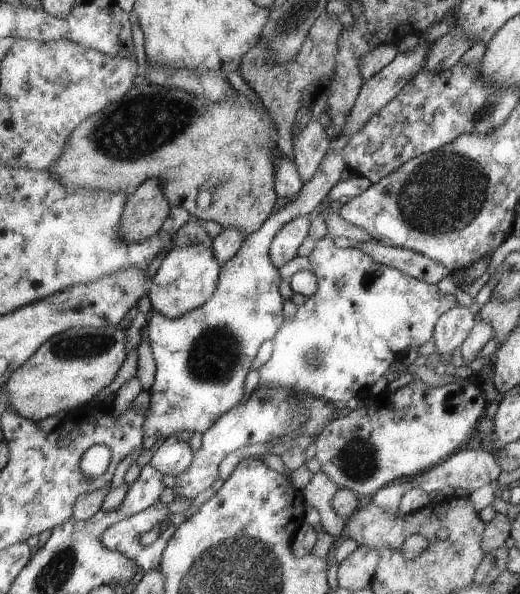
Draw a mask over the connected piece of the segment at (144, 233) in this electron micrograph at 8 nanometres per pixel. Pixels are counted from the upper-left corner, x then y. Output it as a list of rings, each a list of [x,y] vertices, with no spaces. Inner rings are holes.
[[[151,178],[129,196],[120,224],[120,237],[127,243],[139,243],[157,235],[171,210],[160,180]]]

